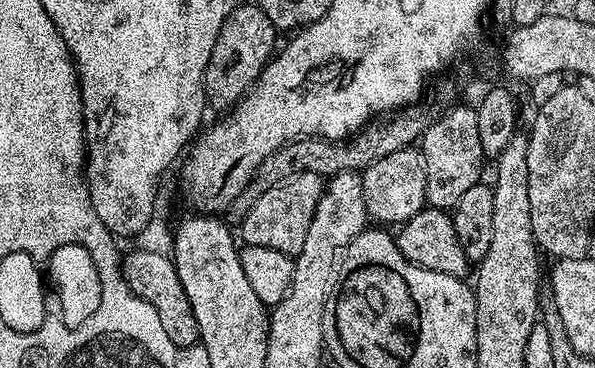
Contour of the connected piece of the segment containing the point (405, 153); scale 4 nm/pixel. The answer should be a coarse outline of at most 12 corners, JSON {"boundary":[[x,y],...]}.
{"boundary":[[408,147],[362,170],[372,222],[398,226],[427,205],[422,152]]}

